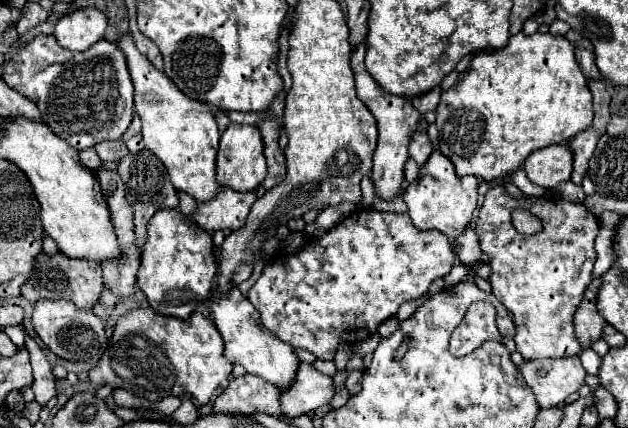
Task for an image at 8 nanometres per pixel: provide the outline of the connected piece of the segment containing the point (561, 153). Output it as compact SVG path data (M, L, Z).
M566 144L546 146L530 154L524 164L528 178L542 188L558 188L562 182L570 180L574 152Z

